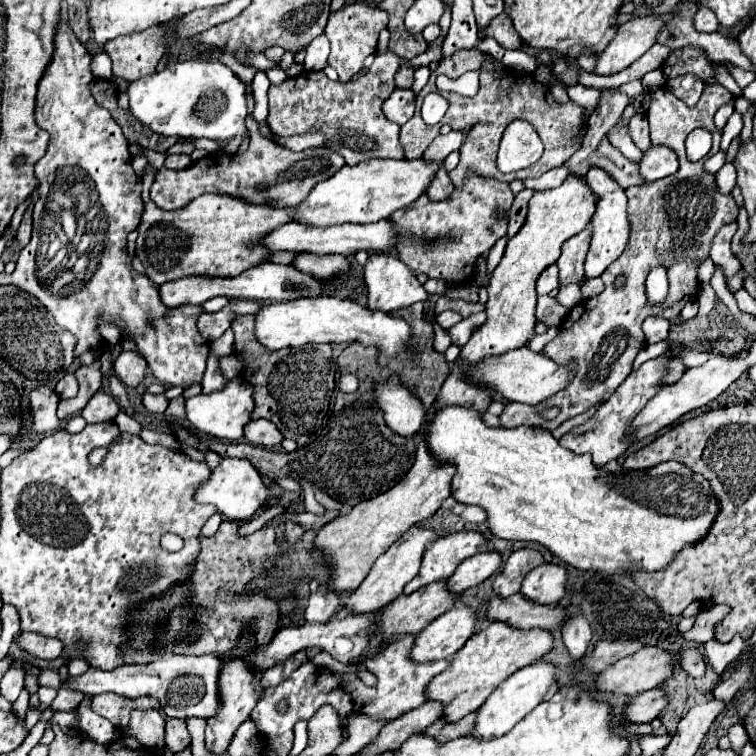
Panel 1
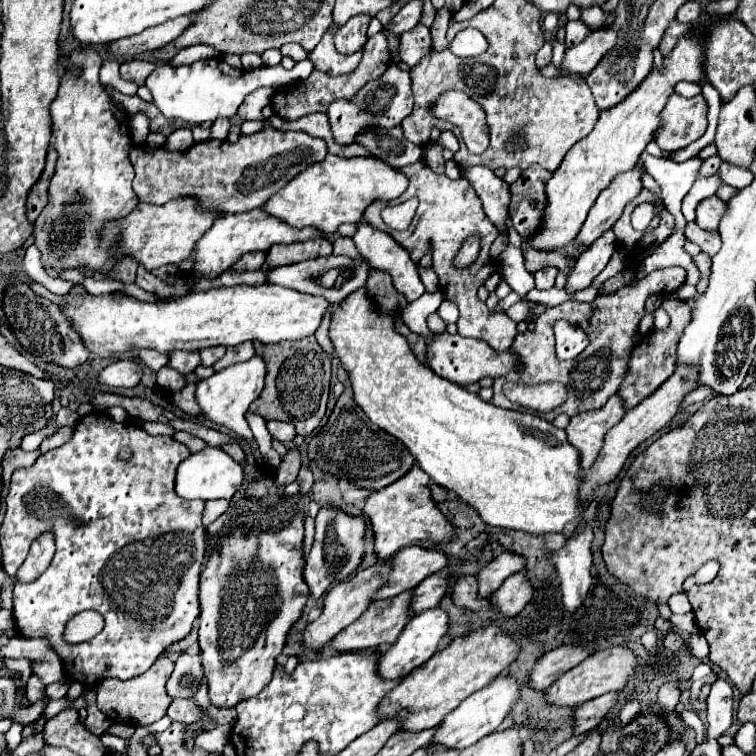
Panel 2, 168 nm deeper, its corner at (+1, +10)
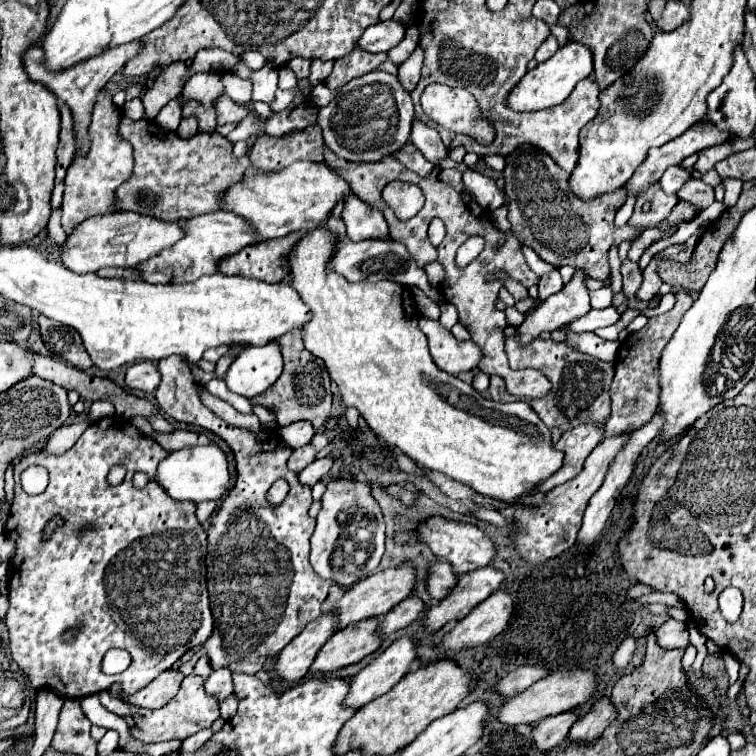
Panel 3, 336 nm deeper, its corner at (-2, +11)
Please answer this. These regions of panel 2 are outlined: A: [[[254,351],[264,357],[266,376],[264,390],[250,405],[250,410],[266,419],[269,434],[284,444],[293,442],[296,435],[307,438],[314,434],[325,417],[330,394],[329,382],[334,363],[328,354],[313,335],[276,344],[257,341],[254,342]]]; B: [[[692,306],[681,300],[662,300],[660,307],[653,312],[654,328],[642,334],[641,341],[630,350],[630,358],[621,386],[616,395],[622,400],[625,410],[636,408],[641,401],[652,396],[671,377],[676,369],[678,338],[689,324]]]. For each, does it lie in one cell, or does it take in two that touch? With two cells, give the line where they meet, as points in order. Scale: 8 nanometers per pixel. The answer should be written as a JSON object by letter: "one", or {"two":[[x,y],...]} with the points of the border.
{"A":{"two":[[267,421],[271,419],[289,422],[297,434]]},"B":{"two":[[661,306],[668,315],[670,322],[662,330],[654,328]]}}

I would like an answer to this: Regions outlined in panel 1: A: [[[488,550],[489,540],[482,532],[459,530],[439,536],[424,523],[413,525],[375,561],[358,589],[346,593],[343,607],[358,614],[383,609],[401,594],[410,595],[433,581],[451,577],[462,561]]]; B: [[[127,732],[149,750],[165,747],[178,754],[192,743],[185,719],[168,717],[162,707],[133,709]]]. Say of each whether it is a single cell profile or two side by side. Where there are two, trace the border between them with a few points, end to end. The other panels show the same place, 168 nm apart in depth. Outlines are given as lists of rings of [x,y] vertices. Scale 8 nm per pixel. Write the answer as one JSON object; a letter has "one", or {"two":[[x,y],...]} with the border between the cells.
{"A":{"two":[[439,538],[424,551],[419,570],[403,587],[403,593]]},"B":{"two":[[159,710],[158,712],[164,720],[165,746]]}}

